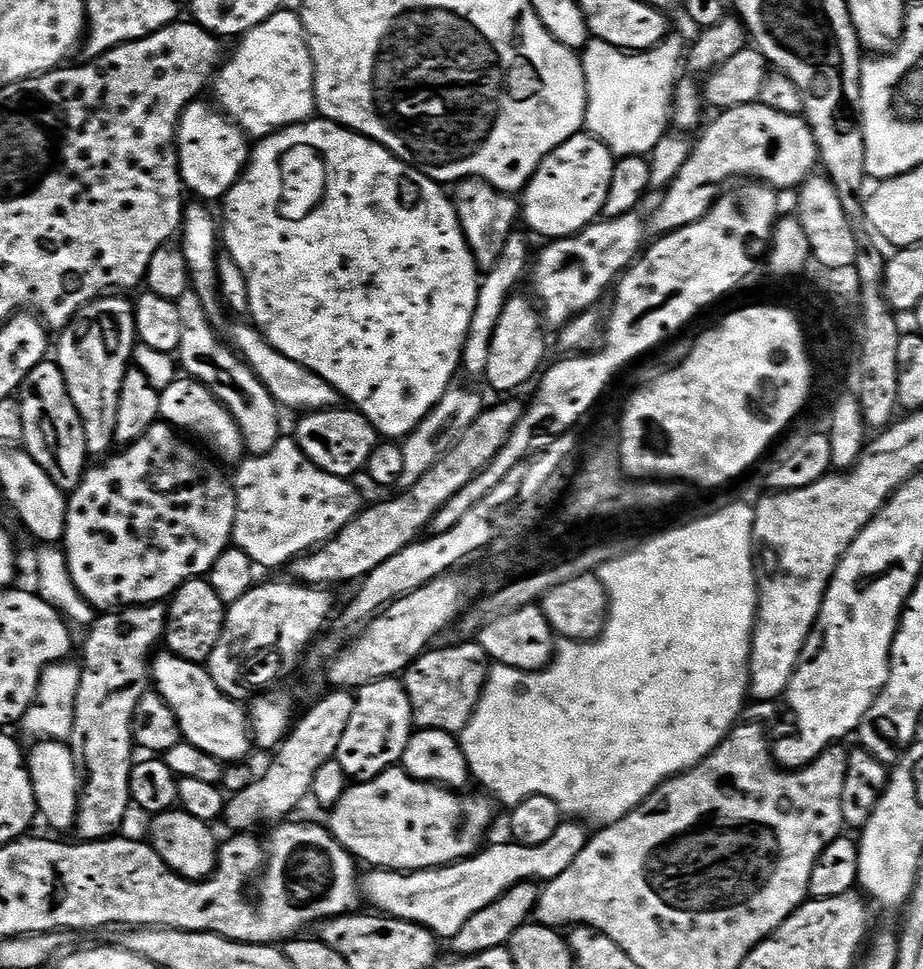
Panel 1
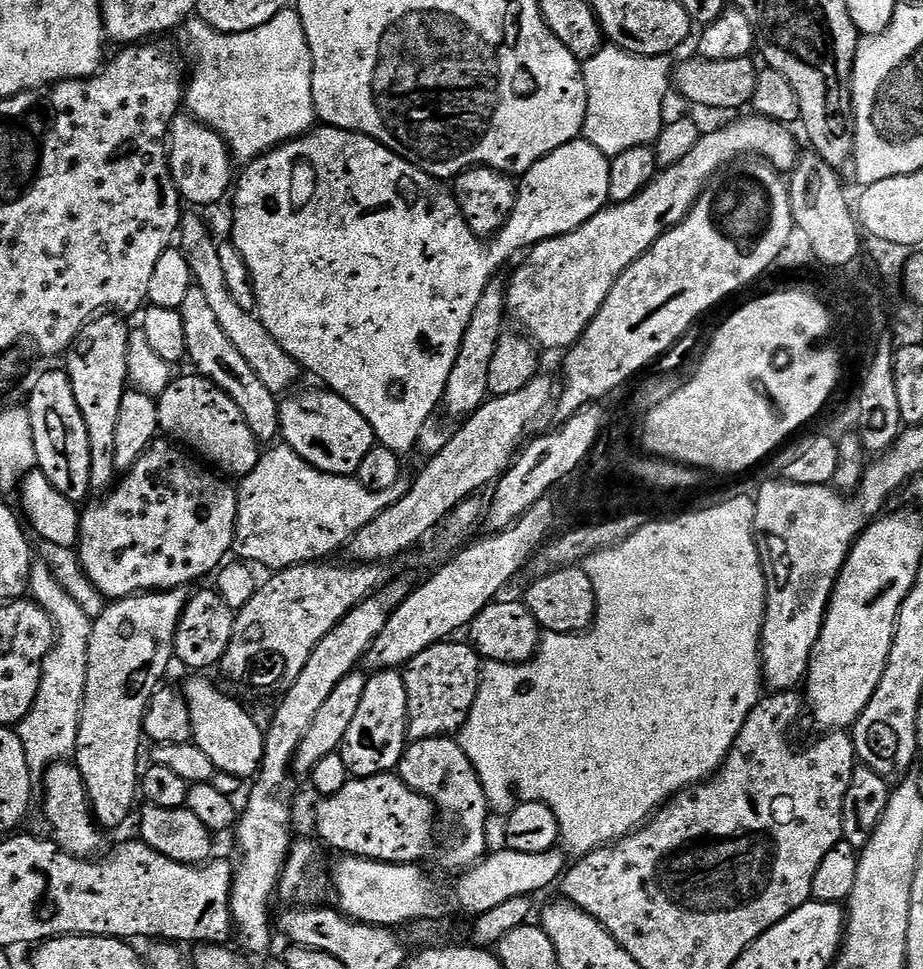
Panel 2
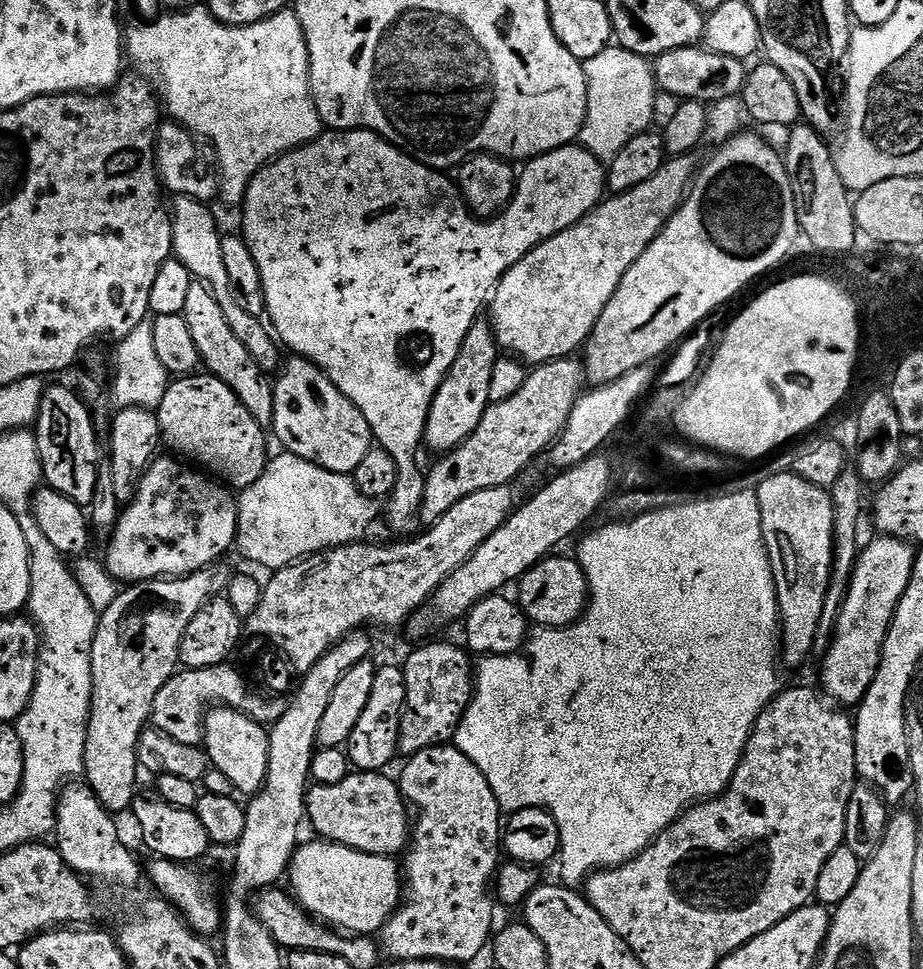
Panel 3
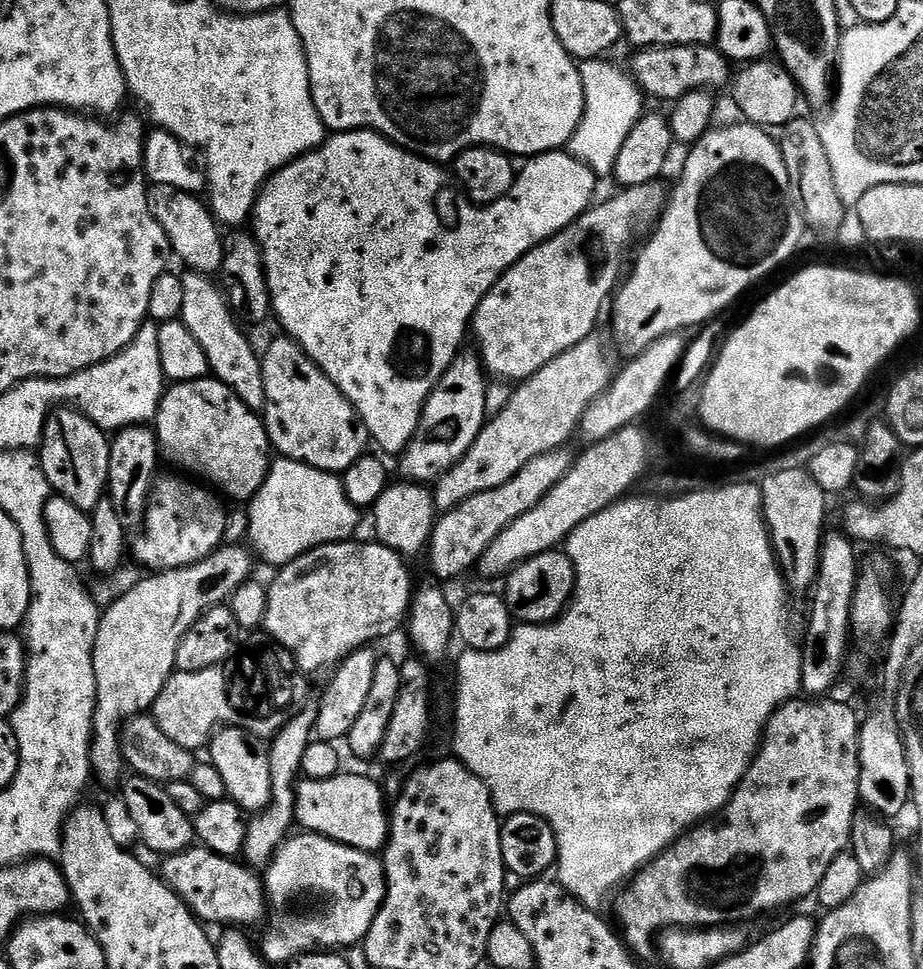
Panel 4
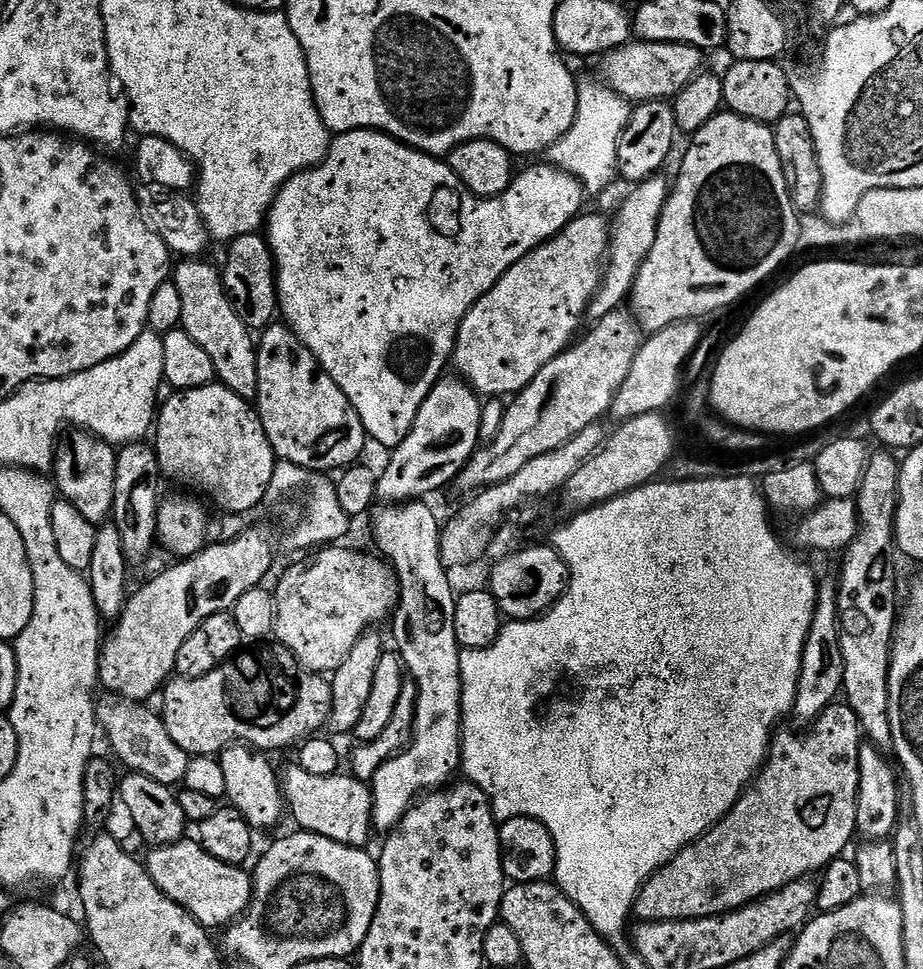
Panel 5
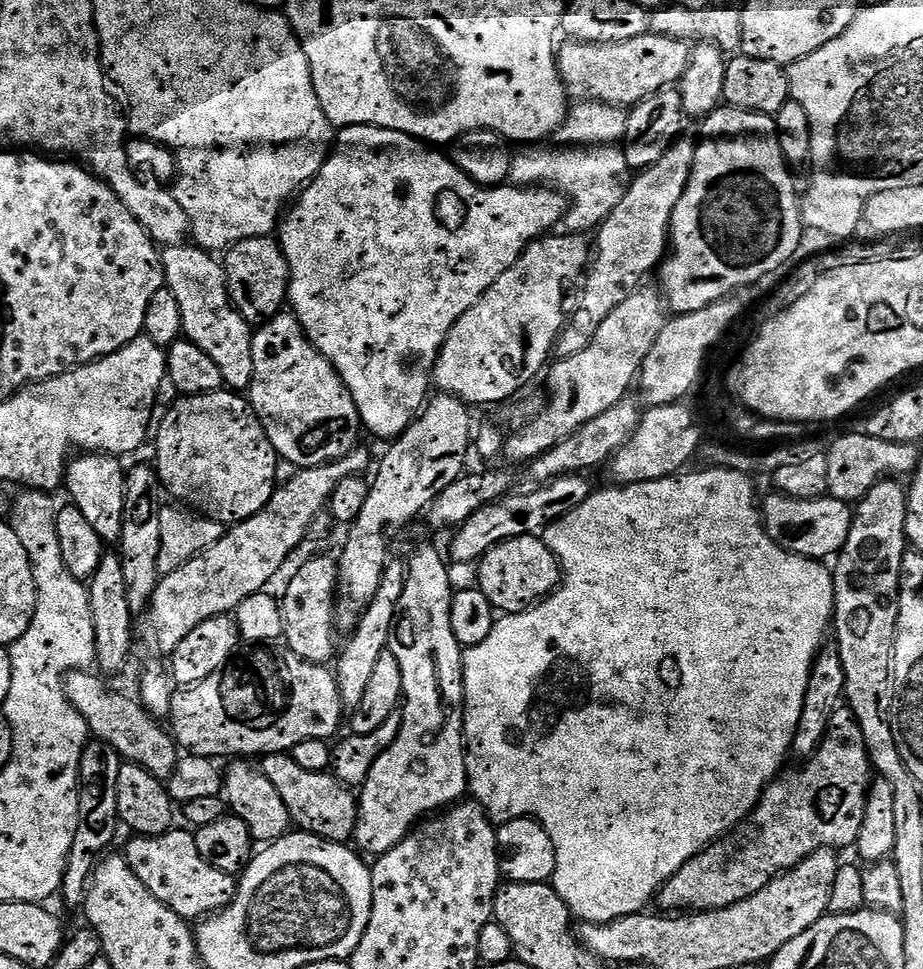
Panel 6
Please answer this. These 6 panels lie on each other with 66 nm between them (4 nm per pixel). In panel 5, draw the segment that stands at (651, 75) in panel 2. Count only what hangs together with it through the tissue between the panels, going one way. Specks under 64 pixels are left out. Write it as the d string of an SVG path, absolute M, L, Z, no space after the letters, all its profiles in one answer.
M596 80L579 81L578 110L574 118L574 126L566 130L566 134L557 144L548 149L546 156L551 163L564 172L580 179L585 193L604 192L617 179L616 159L618 158L618 142L626 130L628 120L632 117L633 105L620 96L607 84Z

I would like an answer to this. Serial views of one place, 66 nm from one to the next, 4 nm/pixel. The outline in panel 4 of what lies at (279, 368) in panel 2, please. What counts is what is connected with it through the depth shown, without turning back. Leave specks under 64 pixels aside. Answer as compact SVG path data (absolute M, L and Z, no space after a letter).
M172 192L170 198L172 200L153 199L150 207L162 230L166 230L175 259L180 259L185 269L194 272L219 273L224 266L224 236L211 207L199 195L190 192Z

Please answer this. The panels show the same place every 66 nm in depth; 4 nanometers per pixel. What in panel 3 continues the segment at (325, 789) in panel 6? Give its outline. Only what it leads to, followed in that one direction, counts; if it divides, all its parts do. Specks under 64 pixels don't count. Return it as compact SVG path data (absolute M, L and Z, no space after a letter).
M357 771L350 774L342 782L334 786L316 784L309 787L306 801L306 820L317 832L317 837L333 844L341 844L347 848L353 848L359 852L365 852L371 856L399 857L407 849L408 837L410 835L410 816L408 820L409 805L400 794L399 783L392 780L384 772L362 772Z

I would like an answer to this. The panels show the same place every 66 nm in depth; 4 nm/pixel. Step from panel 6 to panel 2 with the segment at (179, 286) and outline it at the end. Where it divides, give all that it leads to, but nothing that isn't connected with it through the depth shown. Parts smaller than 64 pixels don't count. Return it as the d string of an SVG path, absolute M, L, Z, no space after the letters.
M189 287L186 298L182 298L182 306L178 311L182 318L182 326L186 330L187 359L192 360L193 366L196 367L193 369L212 384L217 384L227 396L234 398L238 410L242 410L257 440L267 442L275 438L272 440L275 441L280 436L280 400L277 393L266 390L266 386L262 386L258 374L250 370L250 362L246 362L246 358L238 354L234 342L226 338L206 294L202 294L202 290L198 287Z

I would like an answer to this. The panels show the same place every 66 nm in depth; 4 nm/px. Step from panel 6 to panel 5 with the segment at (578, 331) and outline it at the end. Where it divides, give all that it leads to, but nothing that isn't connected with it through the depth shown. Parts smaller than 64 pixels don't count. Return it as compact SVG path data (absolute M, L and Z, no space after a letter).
M657 174L635 185L631 189L632 193L621 202L620 209L616 212L616 221L614 219L611 221L612 240L608 243L608 258L604 265L604 276L600 279L600 285L592 296L591 302L588 303L586 316L589 321L595 322L606 318L606 314L621 311L631 297L638 274L654 246L660 215L668 201L670 184L662 177L663 175Z

